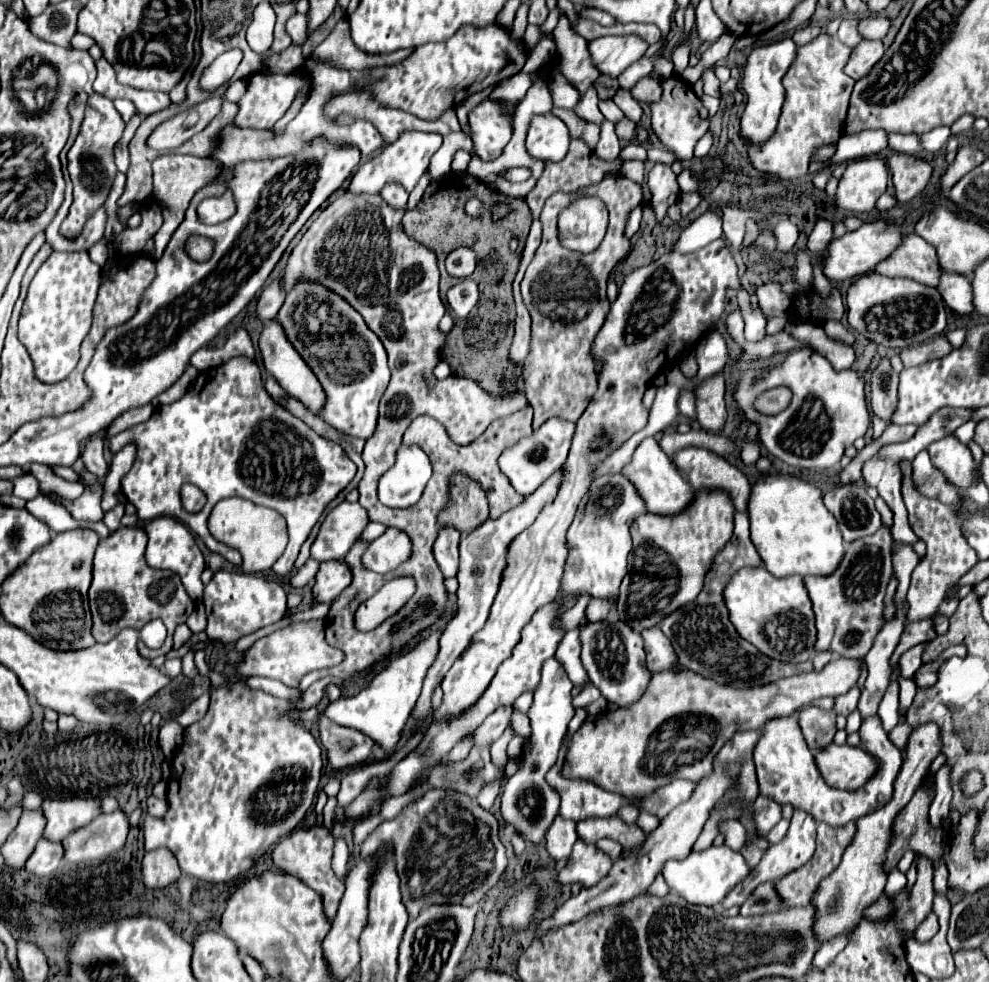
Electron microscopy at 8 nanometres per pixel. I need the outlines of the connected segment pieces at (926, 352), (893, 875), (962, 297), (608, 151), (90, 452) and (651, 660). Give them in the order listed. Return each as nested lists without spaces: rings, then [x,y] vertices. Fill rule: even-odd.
[[[937,336],[937,338],[933,338],[933,340],[928,342],[915,344],[911,348],[901,350],[899,356],[901,356],[903,366],[911,368],[911,366],[919,366],[923,362],[935,360],[935,358],[943,358],[949,352],[951,352],[951,344],[947,342],[947,338],[945,336]]]
[[[894,868],[893,870],[891,870],[887,876],[887,883],[885,886],[885,890],[883,894],[889,894],[889,898],[891,898],[891,902],[892,901],[892,897],[899,893],[900,891],[902,891],[902,889],[905,888],[907,884],[907,878],[906,875],[904,873],[902,873],[901,871],[899,871],[897,868]]]
[[[943,270],[941,278],[939,278],[939,286],[937,286],[939,294],[943,296],[945,304],[955,310],[957,314],[969,314],[973,312],[973,290],[971,290],[971,278],[961,276],[961,274],[953,274]]]
[[[601,124],[601,140],[595,146],[595,154],[601,158],[615,158],[621,152],[621,144],[617,140],[615,128],[607,128]]]
[[[91,438],[81,452],[81,460],[83,460],[85,468],[89,472],[93,472],[97,478],[103,478],[107,474],[107,464],[101,454],[101,442],[103,442],[101,438]]]
[[[647,628],[641,632],[645,640],[645,652],[647,652],[647,668],[649,670],[665,670],[669,664],[675,664],[675,654],[669,638],[657,628]]]

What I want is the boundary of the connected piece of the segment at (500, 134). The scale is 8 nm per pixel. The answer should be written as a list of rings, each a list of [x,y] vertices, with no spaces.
[[[483,100],[469,114],[473,150],[481,160],[495,160],[513,134],[513,118],[495,100]]]

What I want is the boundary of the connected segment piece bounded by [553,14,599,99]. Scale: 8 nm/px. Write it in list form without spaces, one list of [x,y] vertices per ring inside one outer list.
[[[565,14],[553,30],[553,40],[561,54],[561,72],[579,88],[581,99],[585,90],[599,78],[599,70],[593,66],[587,52],[587,40],[571,30]]]

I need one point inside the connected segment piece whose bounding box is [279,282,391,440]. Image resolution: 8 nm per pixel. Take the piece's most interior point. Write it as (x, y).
(352, 390)

